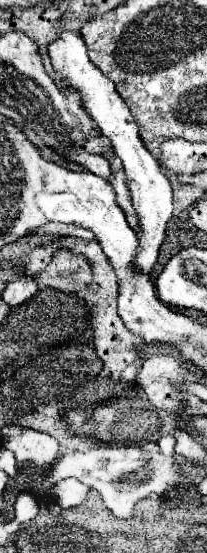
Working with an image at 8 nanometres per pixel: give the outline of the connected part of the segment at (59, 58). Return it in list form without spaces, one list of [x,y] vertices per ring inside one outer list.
[[[69,32],[61,34],[61,38],[57,42],[49,44],[49,56],[51,56],[51,64],[53,64],[55,72],[61,74],[63,82],[81,96],[81,104],[87,110],[87,114],[91,116],[91,120],[95,122],[97,130],[111,142],[115,154],[123,162],[127,188],[131,192],[133,208],[135,208],[137,218],[139,218],[139,228],[137,228],[139,248],[137,248],[137,254],[133,258],[133,270],[151,274],[151,270],[153,270],[153,266],[157,262],[159,246],[161,246],[161,242],[165,238],[167,222],[173,216],[171,214],[171,210],[173,210],[171,182],[163,174],[157,158],[145,148],[143,140],[139,138],[137,124],[133,122],[127,104],[121,100],[117,90],[113,88],[113,82],[109,78],[105,78],[99,72],[99,68],[89,60],[87,46],[85,46],[83,38],[79,34],[69,34]]]

